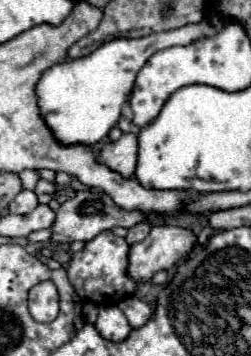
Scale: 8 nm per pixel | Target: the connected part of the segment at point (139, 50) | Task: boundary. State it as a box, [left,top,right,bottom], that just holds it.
[36,17,226,145]

